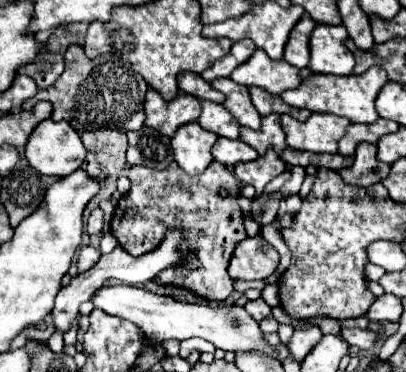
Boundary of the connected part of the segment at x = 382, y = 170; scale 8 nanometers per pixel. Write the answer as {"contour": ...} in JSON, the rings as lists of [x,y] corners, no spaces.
{"contour":[[[359,143],[353,165],[339,171],[345,183],[361,187],[371,187],[375,183],[381,183],[387,177],[387,173],[389,165],[377,159],[377,147],[371,143]]]}

